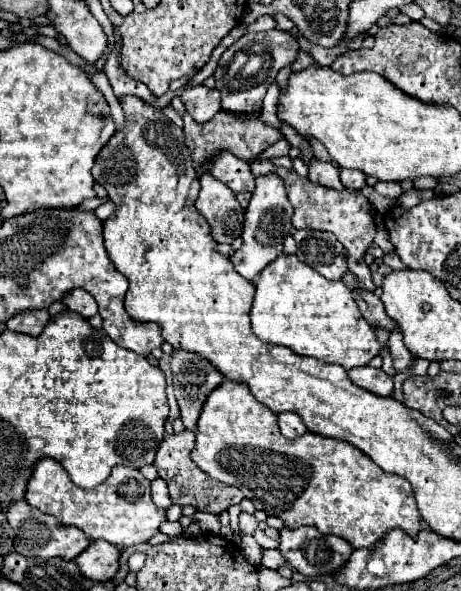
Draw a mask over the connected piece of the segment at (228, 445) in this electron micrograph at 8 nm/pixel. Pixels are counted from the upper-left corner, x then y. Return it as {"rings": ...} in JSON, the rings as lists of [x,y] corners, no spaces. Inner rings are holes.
{"rings":[[[224,380],[206,398],[198,418],[196,444],[190,452],[190,458],[210,478],[230,486],[238,486],[258,510],[282,518],[284,524],[290,528],[310,524],[316,526],[322,534],[344,538],[354,548],[374,546],[392,528],[402,528],[410,536],[416,536],[420,530],[420,514],[416,510],[412,486],[404,478],[386,474],[362,450],[344,440],[326,438],[314,432],[306,432],[296,440],[284,438],[278,430],[278,416],[270,412],[268,406],[260,404],[250,394],[248,386],[240,382]]]}

